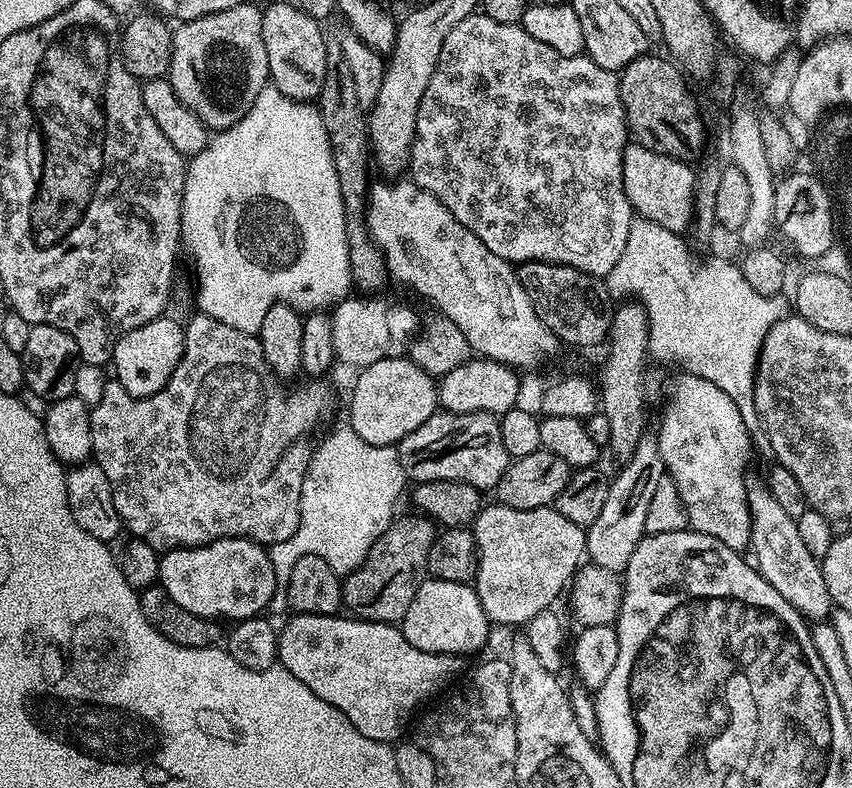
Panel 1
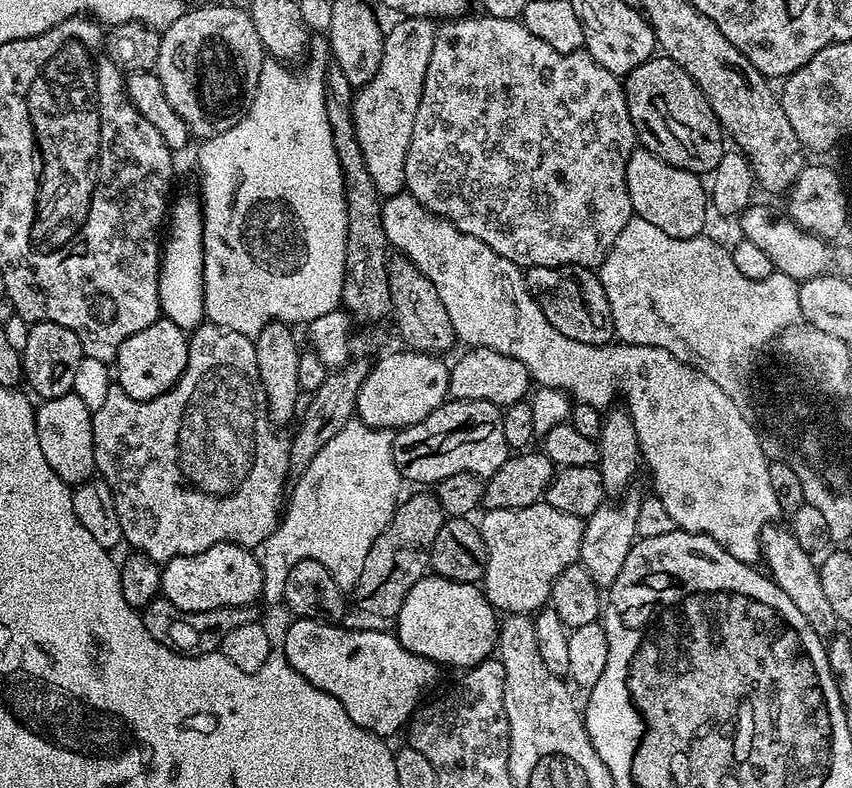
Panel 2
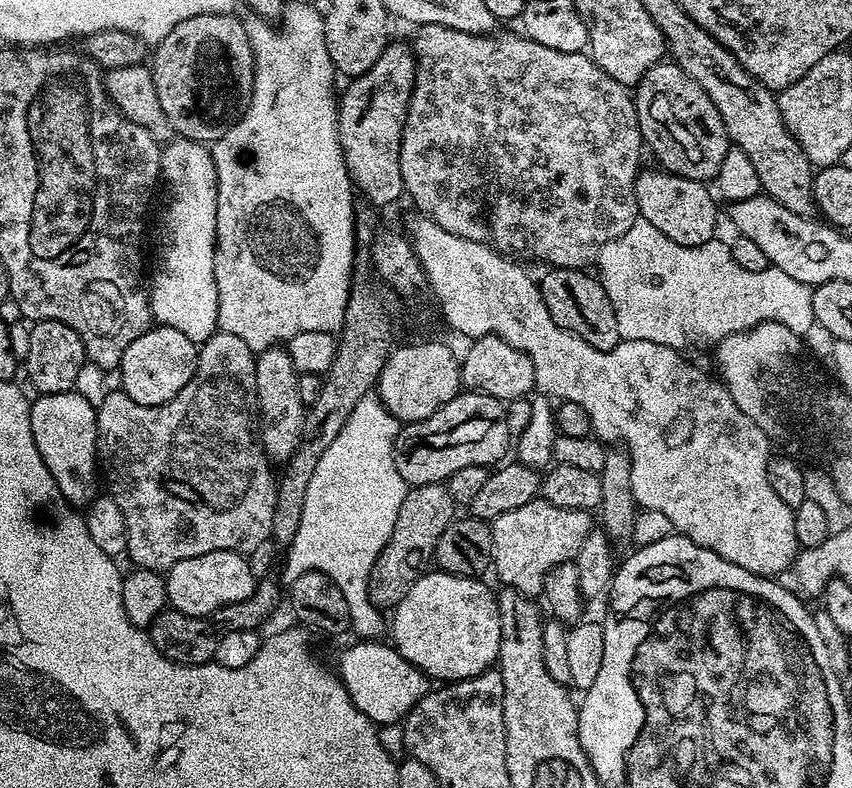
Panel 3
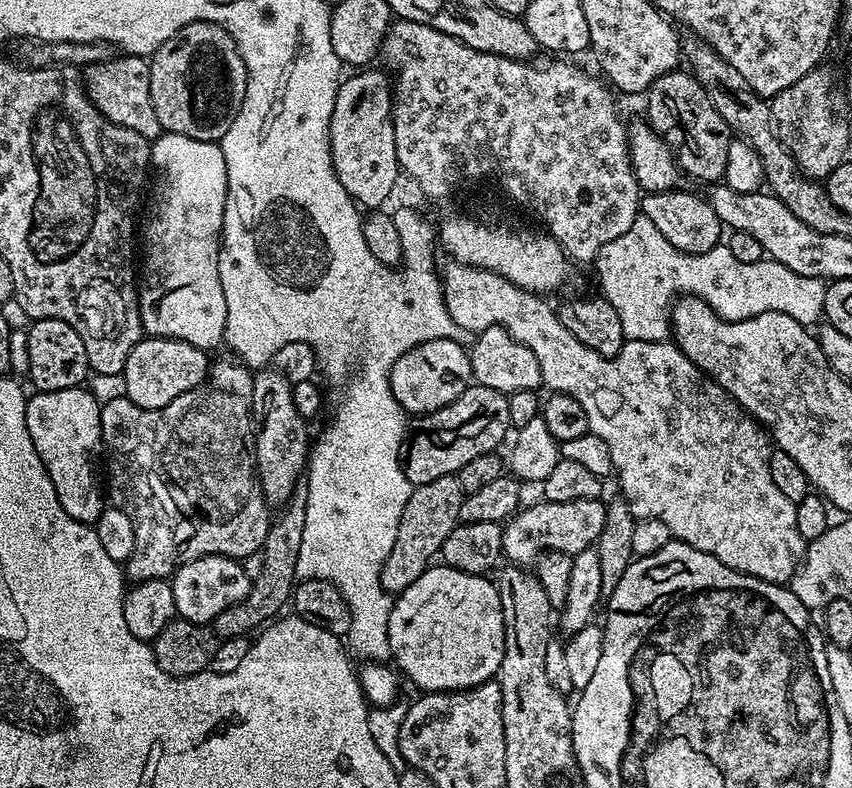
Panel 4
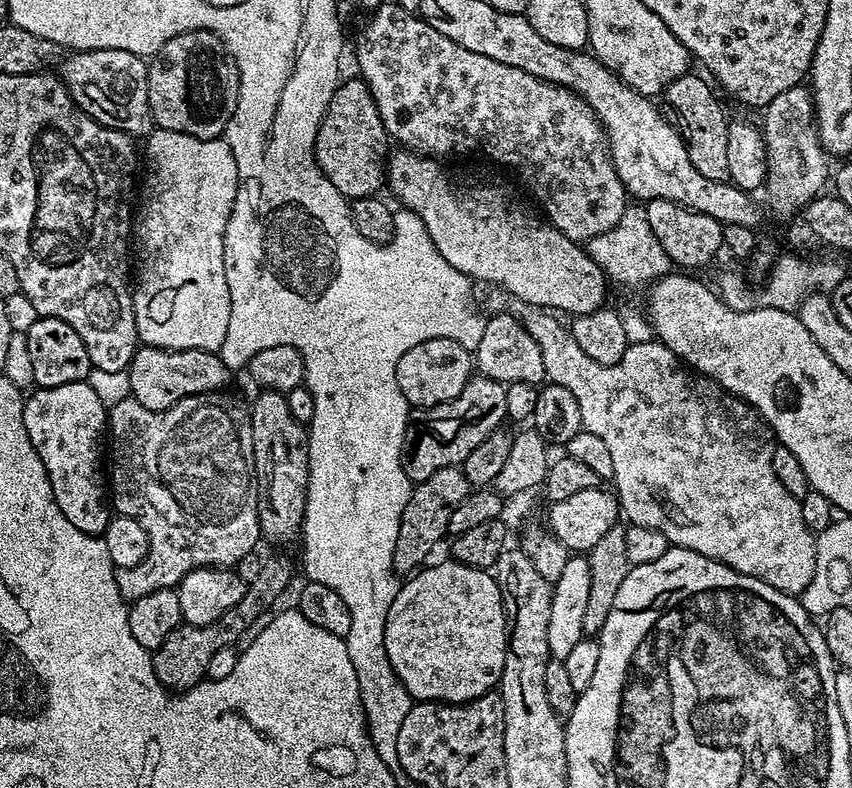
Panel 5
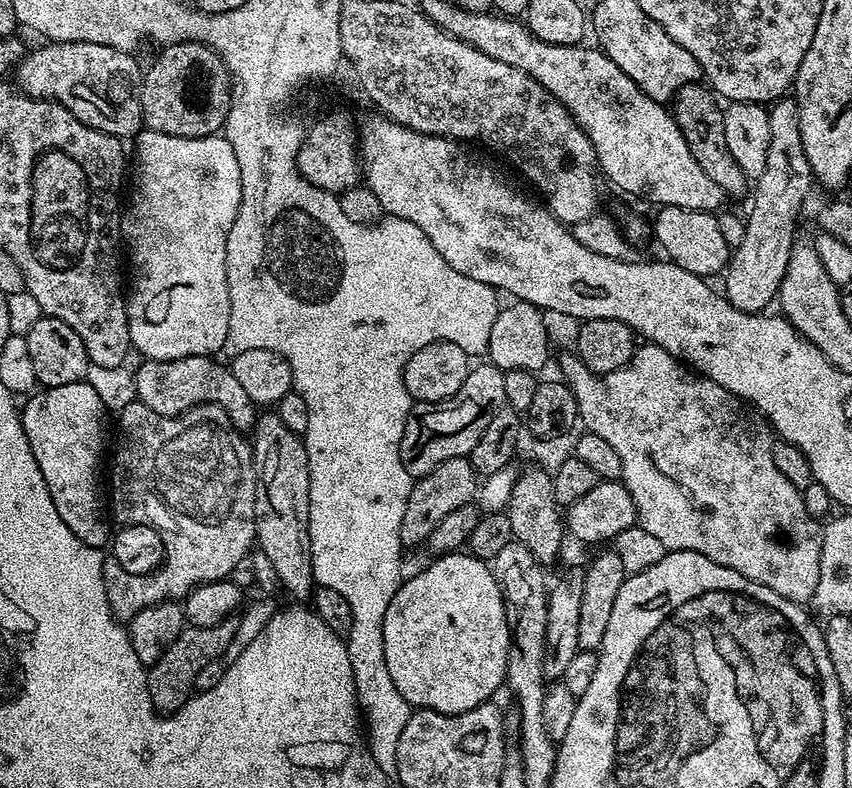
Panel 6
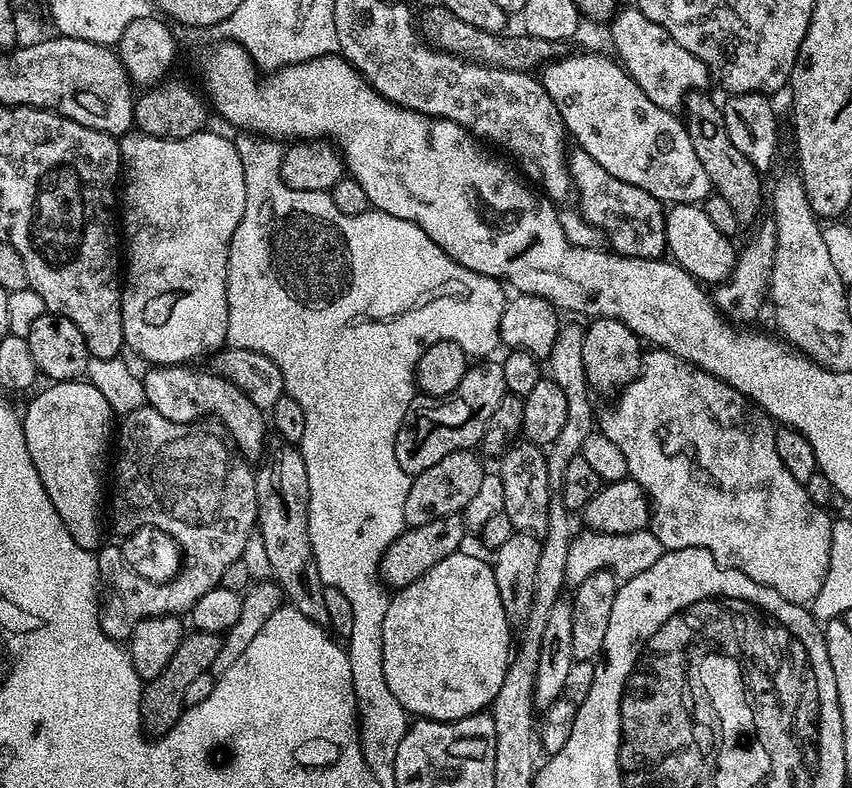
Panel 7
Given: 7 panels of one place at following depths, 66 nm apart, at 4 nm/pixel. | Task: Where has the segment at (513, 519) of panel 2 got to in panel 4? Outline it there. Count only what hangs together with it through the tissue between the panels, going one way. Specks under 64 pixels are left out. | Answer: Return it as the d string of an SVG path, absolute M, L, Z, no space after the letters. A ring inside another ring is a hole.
M603 499L579 500L578 502L539 502L529 508L521 507L503 525L504 551L513 565L535 565L541 553L565 552L570 557L595 545L598 534L602 534L602 522L606 522L606 504Z

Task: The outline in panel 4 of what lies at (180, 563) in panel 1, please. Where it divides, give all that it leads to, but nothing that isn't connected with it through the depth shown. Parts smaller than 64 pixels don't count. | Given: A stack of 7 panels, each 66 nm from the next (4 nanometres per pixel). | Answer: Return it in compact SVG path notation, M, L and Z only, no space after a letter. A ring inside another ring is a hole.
M199 556L194 562L186 562L170 577L177 617L195 624L210 622L218 618L222 610L242 602L242 598L250 594L252 582L246 576L241 561L231 556Z

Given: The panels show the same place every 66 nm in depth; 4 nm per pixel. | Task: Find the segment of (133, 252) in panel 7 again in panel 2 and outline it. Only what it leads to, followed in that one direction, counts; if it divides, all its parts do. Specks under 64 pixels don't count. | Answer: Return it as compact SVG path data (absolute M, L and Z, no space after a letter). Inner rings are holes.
M195 195L173 203L166 221L167 239L160 260L160 311L163 319L185 330L205 323L204 314L204 210Z

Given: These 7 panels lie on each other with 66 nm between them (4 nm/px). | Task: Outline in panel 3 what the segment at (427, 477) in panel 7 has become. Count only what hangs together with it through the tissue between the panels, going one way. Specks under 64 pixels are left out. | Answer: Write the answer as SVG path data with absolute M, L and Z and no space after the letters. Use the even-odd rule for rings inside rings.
M443 483L409 487L406 498L402 498L402 510L398 510L398 522L394 522L394 534L390 534L390 542L382 546L382 554L378 554L374 570L370 570L368 589L370 602L375 608L392 610L398 602L402 602L402 598L406 598L410 586L414 586L414 582L429 571L438 538L442 538L442 530L452 524L457 512L458 506Z

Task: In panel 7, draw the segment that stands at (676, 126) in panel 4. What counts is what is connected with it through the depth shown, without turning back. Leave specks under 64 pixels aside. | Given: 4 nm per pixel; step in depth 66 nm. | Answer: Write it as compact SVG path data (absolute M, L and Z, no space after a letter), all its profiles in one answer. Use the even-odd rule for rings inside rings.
M696 94L686 104L686 127L690 134L690 142L694 142L694 152L698 154L698 162L702 162L706 170L706 178L710 178L715 195L726 198L738 214L738 222L742 226L755 225L761 219L760 211L766 208L766 188L762 181L762 173L746 158L746 154L730 142L730 133L726 130L726 118L723 107L708 97L708 94Z

